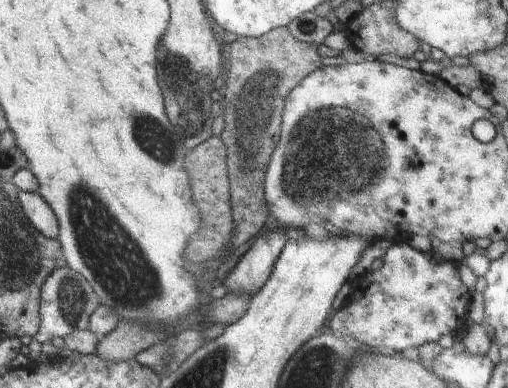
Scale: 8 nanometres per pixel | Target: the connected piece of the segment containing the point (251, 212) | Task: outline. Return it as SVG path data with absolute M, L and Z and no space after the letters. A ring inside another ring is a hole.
M288 27L272 29L258 39L238 39L230 45L230 71L224 75L226 84L223 87L224 119L226 125L220 135L226 145L228 175L232 187L232 213L234 213L234 235L232 247L236 250L246 242L253 241L264 230L270 209L264 194L264 181L272 151L276 148L281 135L281 121L286 99L290 91L298 86L312 71L321 68L321 57L316 46L306 45L294 39Z

